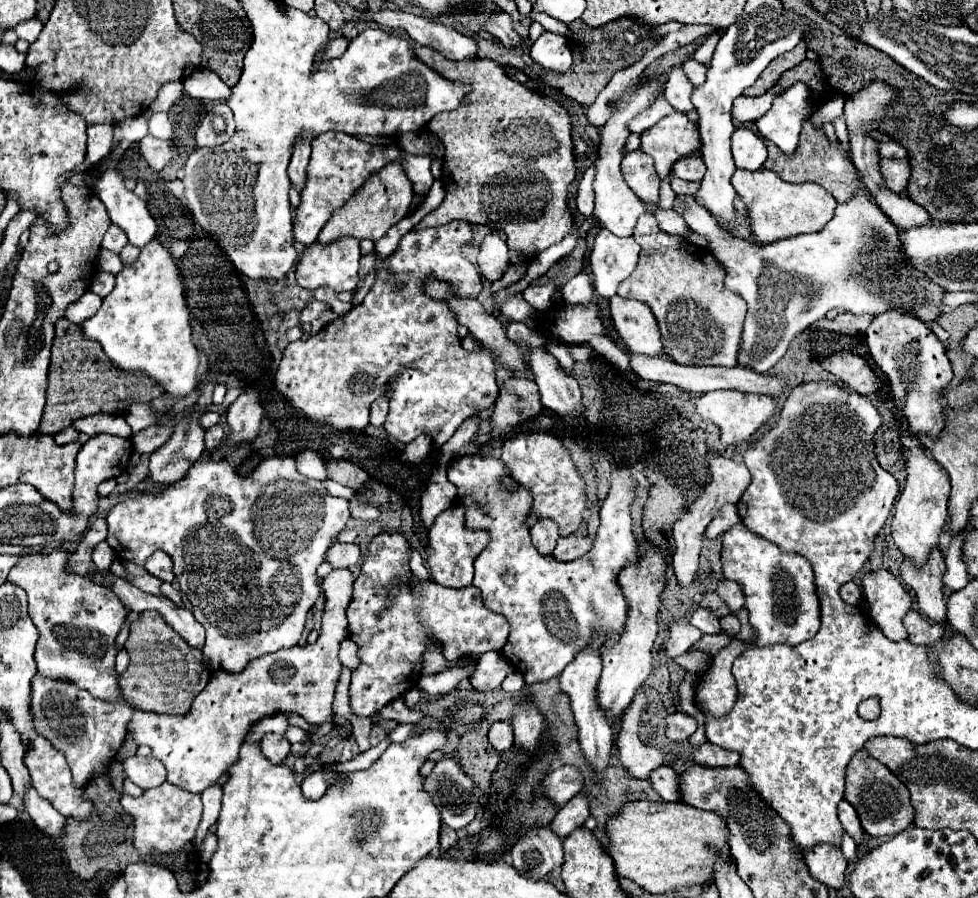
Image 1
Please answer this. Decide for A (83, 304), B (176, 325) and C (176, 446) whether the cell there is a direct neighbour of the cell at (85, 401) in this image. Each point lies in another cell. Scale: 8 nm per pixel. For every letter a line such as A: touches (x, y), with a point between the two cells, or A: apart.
A: touches (71, 321)
B: touches (118, 366)
C: apart

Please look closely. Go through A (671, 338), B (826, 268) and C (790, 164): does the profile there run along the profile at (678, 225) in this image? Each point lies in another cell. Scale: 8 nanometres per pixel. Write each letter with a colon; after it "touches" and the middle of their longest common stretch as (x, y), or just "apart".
A: touches (663, 230)
B: touches (682, 217)
C: apart

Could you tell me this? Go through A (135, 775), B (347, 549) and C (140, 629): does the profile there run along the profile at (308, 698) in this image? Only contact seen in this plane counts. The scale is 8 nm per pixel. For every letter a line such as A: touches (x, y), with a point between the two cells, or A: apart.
A: touches (162, 763)
B: touches (340, 567)
C: touches (174, 714)

